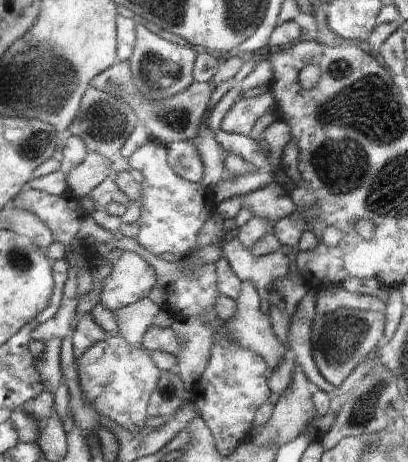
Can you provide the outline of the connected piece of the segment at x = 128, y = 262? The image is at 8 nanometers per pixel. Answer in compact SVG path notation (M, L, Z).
M125 251L102 283L99 302L115 311L149 295L156 280L153 267L137 253Z

